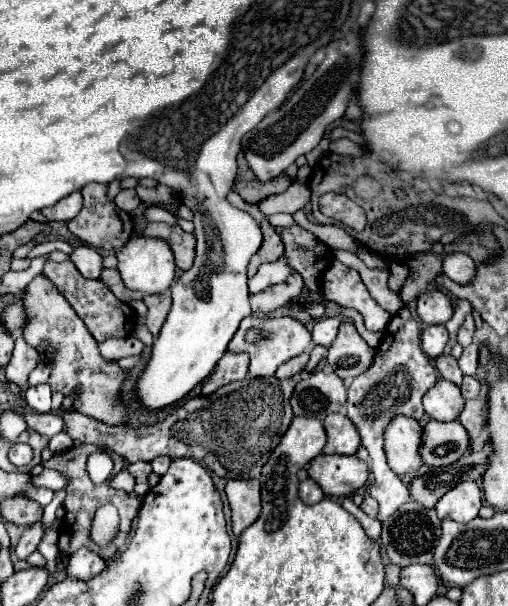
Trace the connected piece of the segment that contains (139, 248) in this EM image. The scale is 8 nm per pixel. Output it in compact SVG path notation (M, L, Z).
M132 237L122 251L116 253L118 257L118 271L122 275L122 281L128 289L132 291L142 291L142 293L164 293L168 291L174 273L176 273L176 265L174 265L174 255L172 249L168 247L168 243L160 237Z

